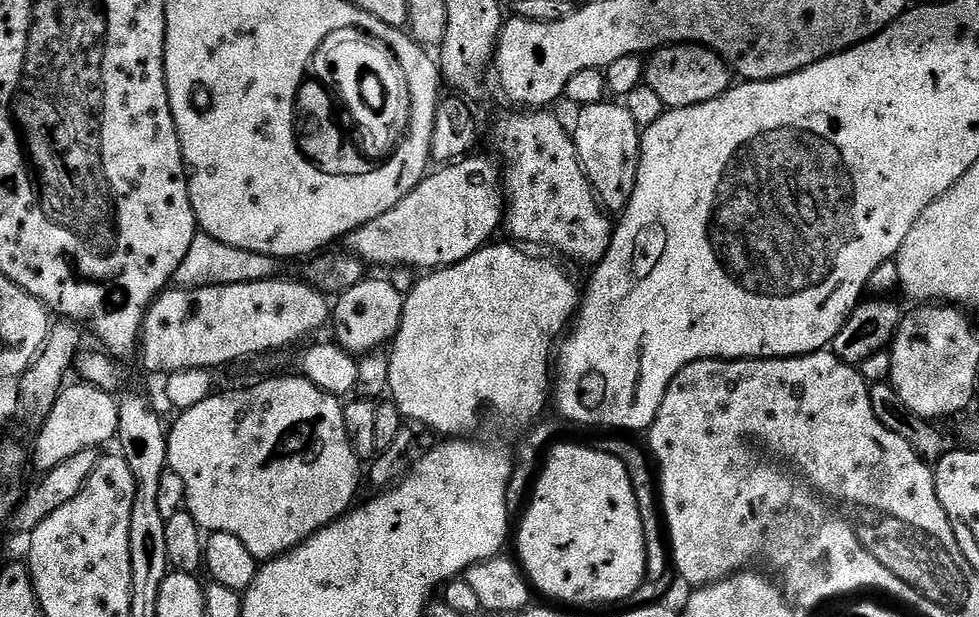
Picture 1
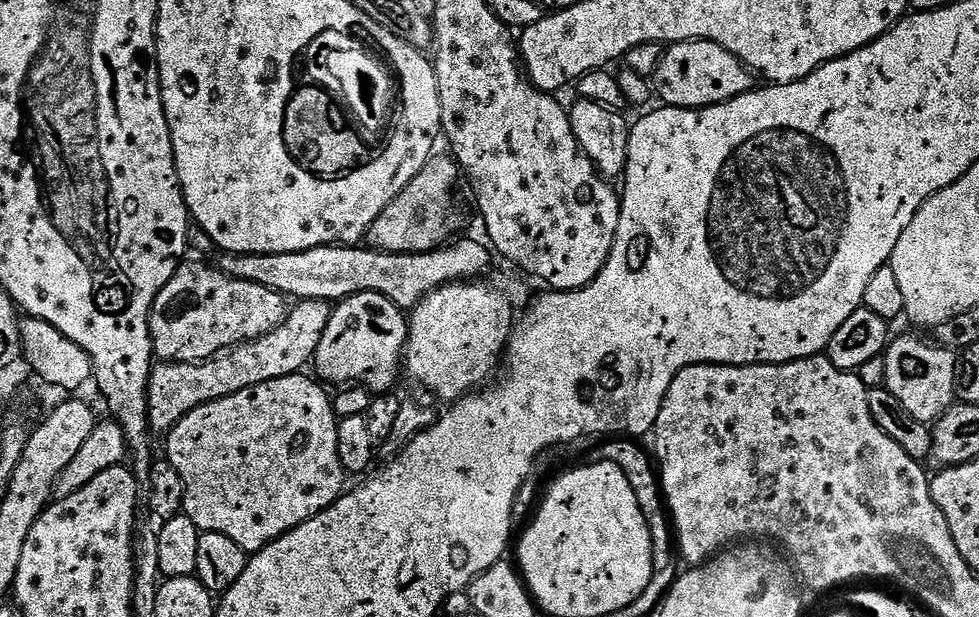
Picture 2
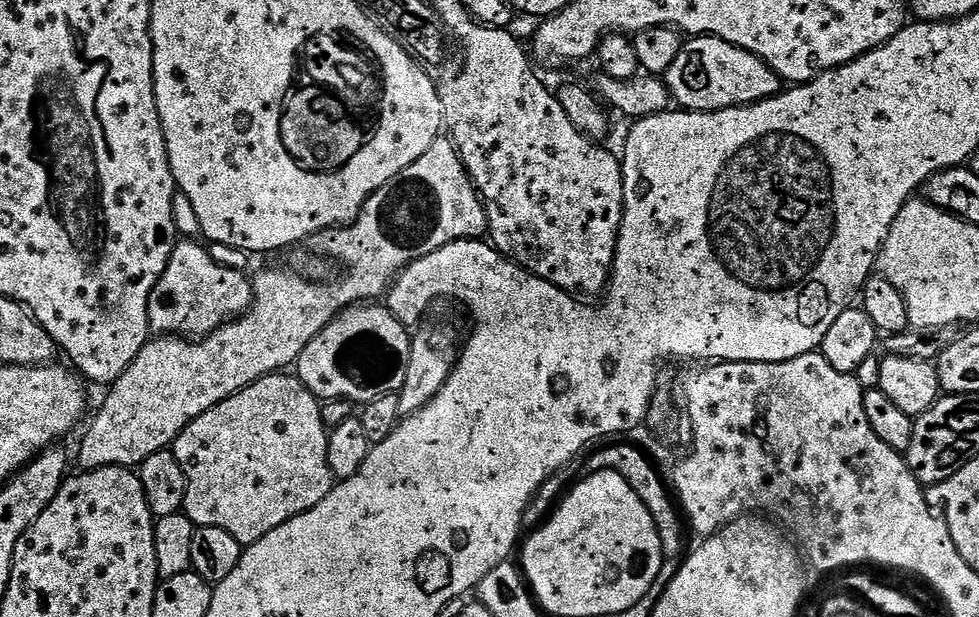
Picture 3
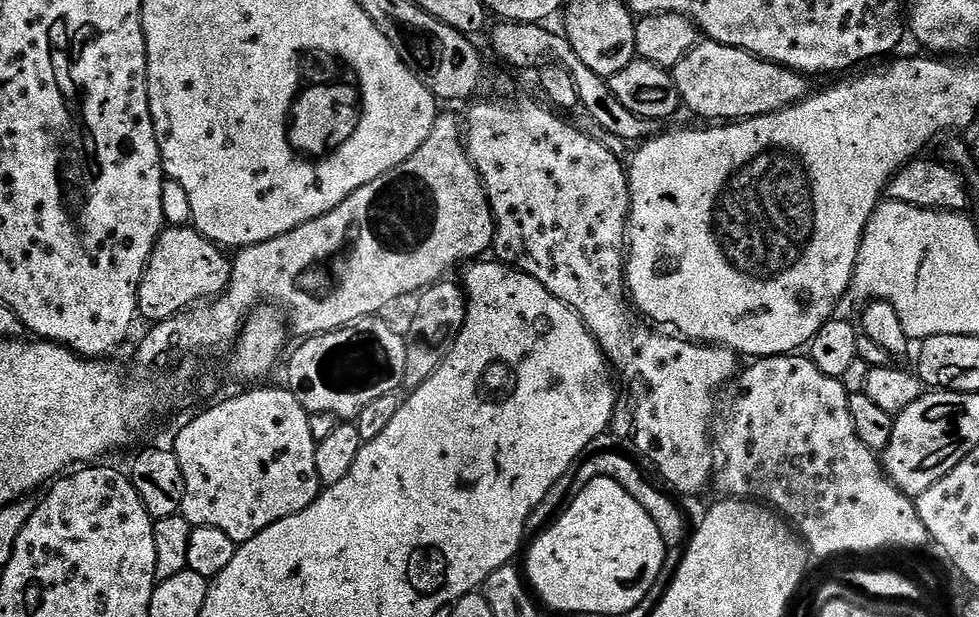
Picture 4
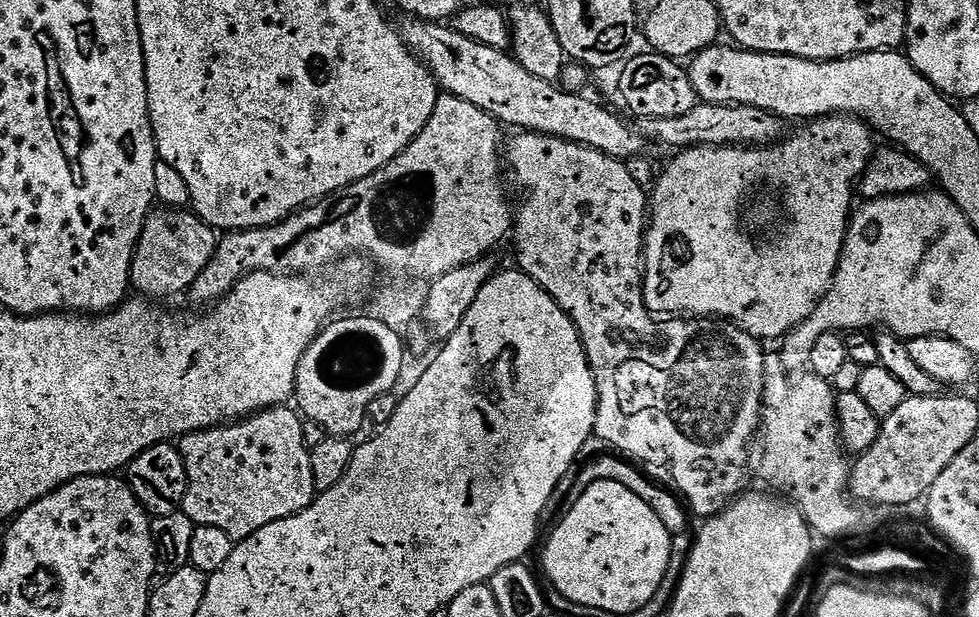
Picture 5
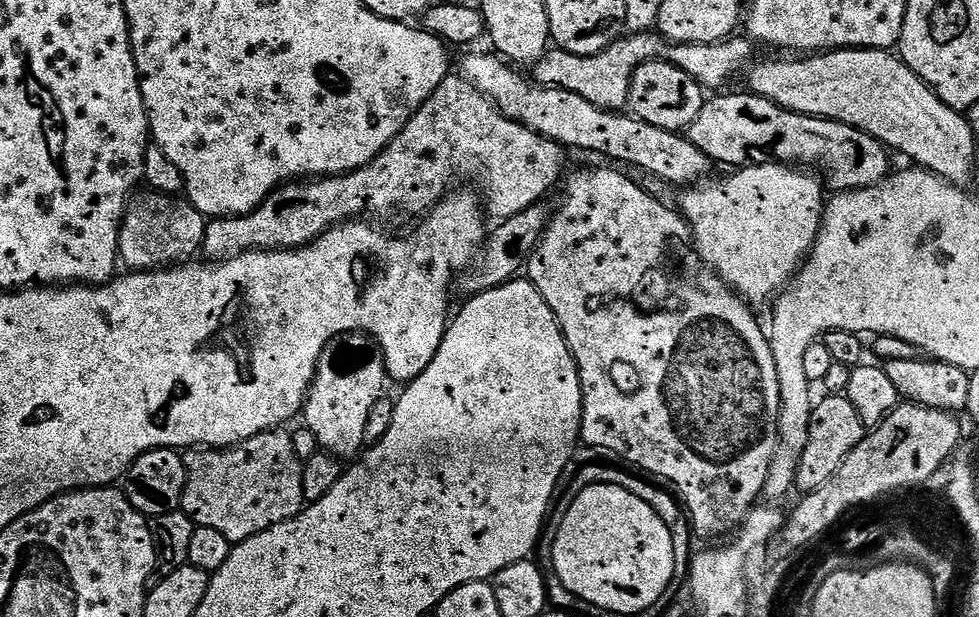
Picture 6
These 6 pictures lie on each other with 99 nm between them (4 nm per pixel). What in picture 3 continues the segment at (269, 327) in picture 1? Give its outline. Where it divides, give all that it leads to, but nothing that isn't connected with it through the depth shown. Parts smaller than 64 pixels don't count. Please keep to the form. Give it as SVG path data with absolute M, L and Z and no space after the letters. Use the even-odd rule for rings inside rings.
M180 242L172 252L170 262L162 278L154 286L148 303L148 323L156 334L183 334L188 338L203 338L212 335L217 328L233 323L252 307L254 293L252 280L244 277L236 268L219 264L200 242Z

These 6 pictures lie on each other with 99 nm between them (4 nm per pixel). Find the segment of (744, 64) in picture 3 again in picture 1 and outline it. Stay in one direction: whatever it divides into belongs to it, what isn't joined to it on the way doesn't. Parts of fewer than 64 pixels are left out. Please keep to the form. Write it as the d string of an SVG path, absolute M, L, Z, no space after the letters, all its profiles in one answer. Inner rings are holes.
M669 44L666 48L657 48L646 60L647 86L662 98L665 109L710 102L727 92L733 80L733 73L724 59L699 44Z

